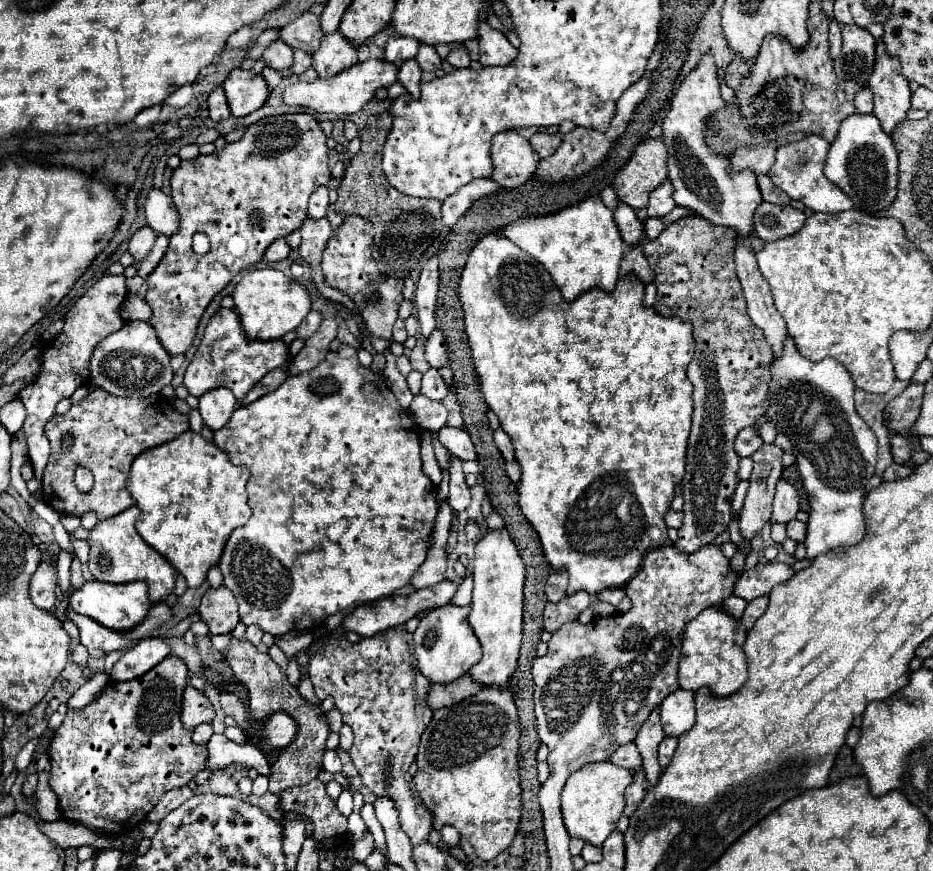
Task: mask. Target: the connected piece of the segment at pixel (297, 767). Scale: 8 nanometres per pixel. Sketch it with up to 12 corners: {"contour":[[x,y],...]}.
{"contour":[[236,640],[226,652],[250,692],[250,716],[286,712],[296,738],[276,752],[270,792],[322,770],[330,734],[266,650]]}

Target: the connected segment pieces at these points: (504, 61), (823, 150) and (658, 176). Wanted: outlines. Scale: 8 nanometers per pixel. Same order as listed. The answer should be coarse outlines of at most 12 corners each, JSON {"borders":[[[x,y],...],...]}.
{"borders":[[[480,24],[482,66],[508,66],[518,56],[508,38]],[[820,136],[784,144],[772,182],[814,212],[852,208],[824,176],[830,144]],[[662,140],[640,144],[614,178],[618,198],[646,208],[668,180]]]}

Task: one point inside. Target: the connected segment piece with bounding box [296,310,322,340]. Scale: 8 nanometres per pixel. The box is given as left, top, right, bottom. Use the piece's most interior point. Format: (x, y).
(312, 321)

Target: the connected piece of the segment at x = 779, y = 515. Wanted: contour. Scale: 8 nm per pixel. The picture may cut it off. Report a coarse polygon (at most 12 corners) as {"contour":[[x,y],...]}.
{"contour":[[778,480],[770,524],[788,524],[798,512],[796,488]]}

